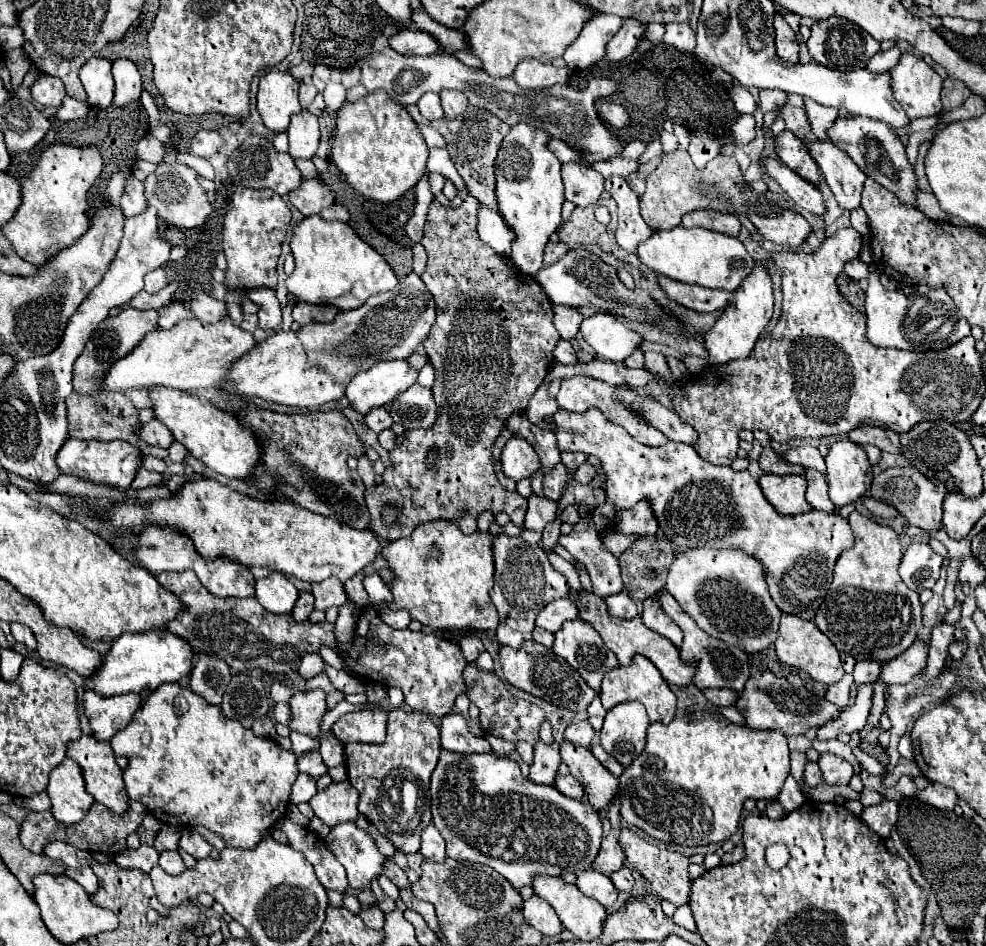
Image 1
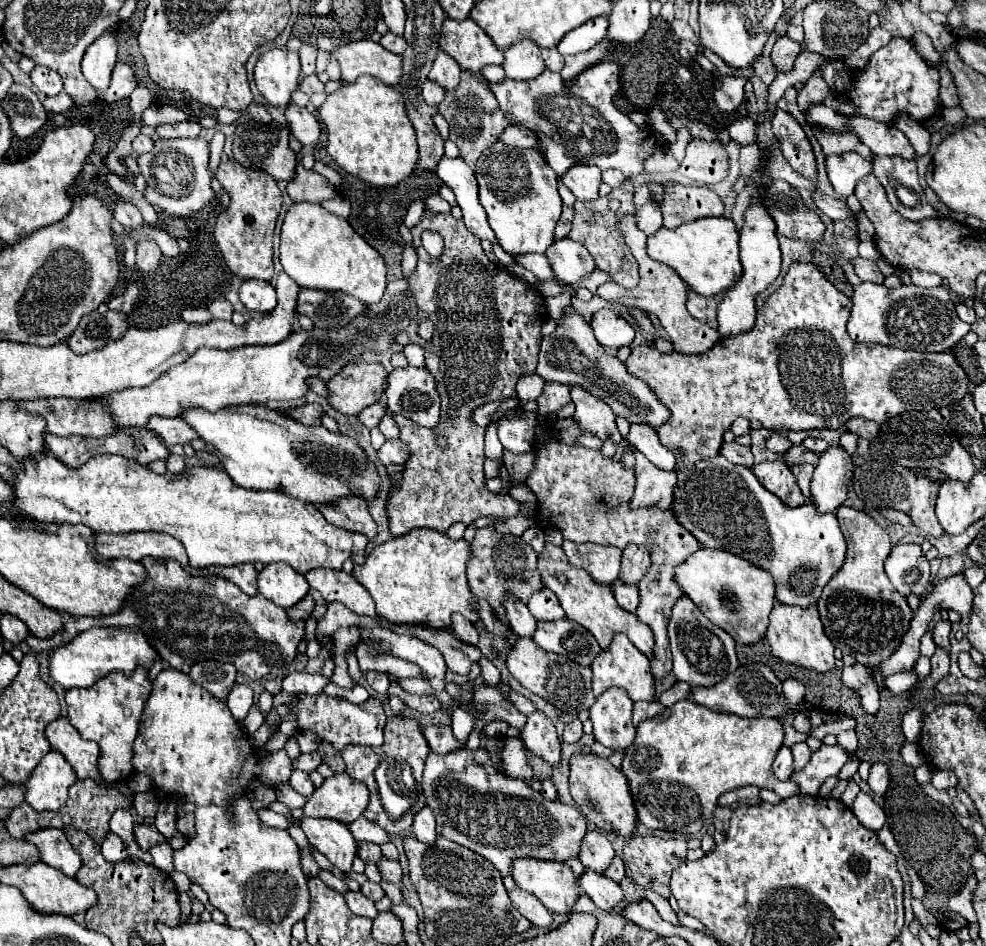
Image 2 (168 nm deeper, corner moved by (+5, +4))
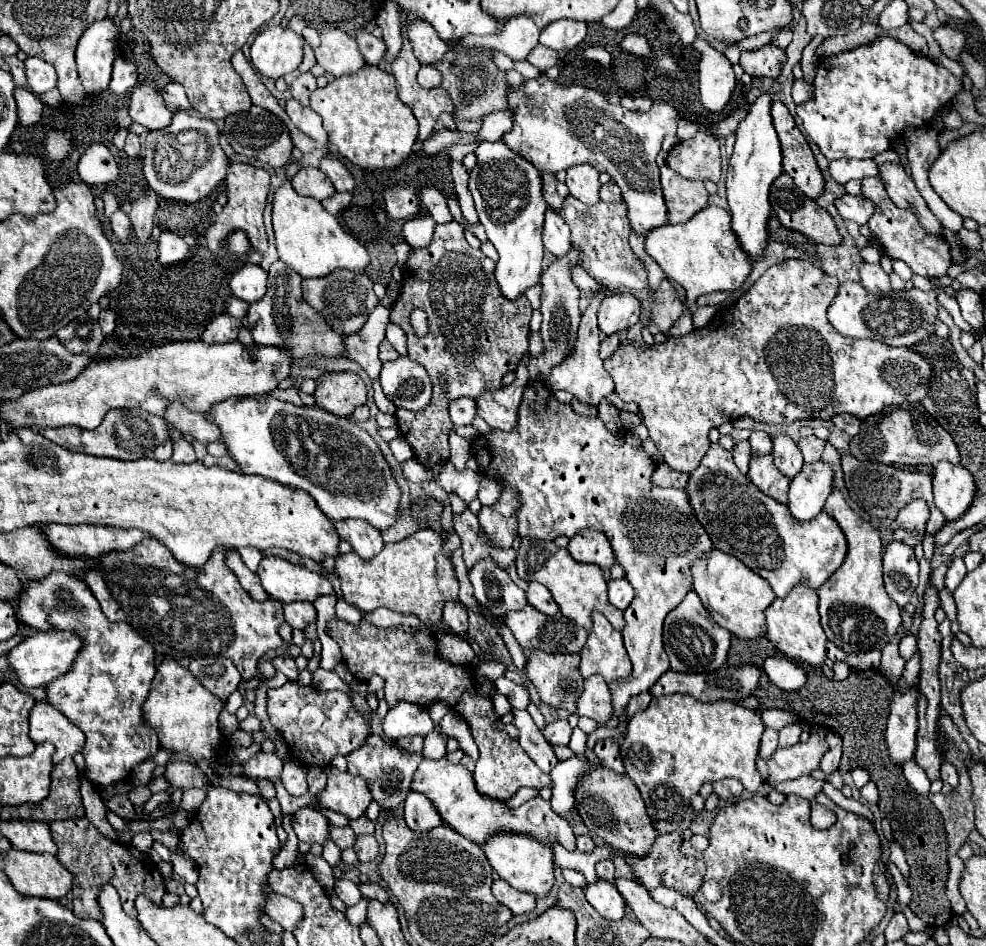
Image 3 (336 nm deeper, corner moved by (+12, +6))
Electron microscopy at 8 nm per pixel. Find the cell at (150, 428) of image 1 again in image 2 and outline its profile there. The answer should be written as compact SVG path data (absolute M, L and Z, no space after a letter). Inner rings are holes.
M152 416L148 422L148 428L156 434L162 436L162 440L168 446L174 444L186 444L194 438L198 438L198 434L194 432L194 428L190 428L182 418L166 418L166 416Z

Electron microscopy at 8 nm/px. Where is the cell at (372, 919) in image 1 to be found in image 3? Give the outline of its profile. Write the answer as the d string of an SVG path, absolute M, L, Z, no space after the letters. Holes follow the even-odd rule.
M339 878L339 880L335 882L335 894L337 894L347 906L353 906L353 904L357 904L357 902L363 898L361 892L359 892L359 888L357 888L357 884L351 882L351 880L347 880L347 878Z

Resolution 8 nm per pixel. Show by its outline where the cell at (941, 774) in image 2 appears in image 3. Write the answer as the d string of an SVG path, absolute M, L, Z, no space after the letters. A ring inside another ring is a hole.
M949 762L941 764L941 782L949 786L957 786L957 770Z

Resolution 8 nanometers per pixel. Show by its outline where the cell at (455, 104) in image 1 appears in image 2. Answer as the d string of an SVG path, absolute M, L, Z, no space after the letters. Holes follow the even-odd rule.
M438 50L438 56L434 58L428 78L438 82L446 92L452 92L452 90L456 90L456 86L460 82L460 72L462 72L462 68L458 66L458 62L452 56L448 56L446 52Z

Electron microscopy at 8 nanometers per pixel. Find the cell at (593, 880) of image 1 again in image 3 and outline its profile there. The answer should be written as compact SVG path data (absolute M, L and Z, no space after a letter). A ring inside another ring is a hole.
M597 880L595 884L589 884L583 888L587 902L603 916L609 920L619 920L623 918L625 912L625 902L619 890L603 880Z

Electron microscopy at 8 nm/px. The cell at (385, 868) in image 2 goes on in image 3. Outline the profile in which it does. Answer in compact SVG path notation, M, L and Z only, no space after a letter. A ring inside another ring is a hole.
M357 836L355 852L359 856L359 862L363 862L363 864L369 864L373 858L377 858L379 856L379 844L377 844L375 836Z

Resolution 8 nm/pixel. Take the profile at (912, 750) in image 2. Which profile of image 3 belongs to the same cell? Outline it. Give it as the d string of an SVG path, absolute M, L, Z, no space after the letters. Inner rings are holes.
M907 760L907 762L903 764L903 774L905 774L905 778L909 780L909 784L911 784L919 794L923 794L923 796L929 794L929 778L925 776L923 768L919 768L913 760Z

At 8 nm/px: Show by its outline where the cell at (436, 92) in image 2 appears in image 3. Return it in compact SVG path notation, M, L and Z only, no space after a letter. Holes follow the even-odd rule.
M421 66L419 74L417 74L417 82L421 84L421 88L431 90L431 88L441 86L441 74L435 66Z

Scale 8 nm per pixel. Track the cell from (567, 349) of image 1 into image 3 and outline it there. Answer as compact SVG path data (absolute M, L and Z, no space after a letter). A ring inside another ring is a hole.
M573 248L571 254L567 254L567 258L559 258L553 264L549 264L543 274L541 274L541 284L543 284L543 294L541 294L541 314L543 314L543 324L541 324L541 338L543 338L543 346L545 352L531 358L529 362L529 380L547 380L551 370L561 364L571 350L575 348L577 342L577 328L579 328L579 288L571 282L569 270L571 266L575 266L579 260L579 252Z

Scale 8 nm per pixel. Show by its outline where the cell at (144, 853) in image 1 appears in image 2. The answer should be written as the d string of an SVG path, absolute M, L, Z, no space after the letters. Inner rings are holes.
M136 824L134 826L134 840L144 852L148 852L150 846L164 842L166 838L164 838L164 834L158 832L158 828L154 824L150 824L150 826L148 824Z

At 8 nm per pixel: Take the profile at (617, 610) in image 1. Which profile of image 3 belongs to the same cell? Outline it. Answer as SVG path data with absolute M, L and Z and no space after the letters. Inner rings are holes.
M623 578L623 580L609 580L609 602L619 608L625 610L633 600L633 586Z

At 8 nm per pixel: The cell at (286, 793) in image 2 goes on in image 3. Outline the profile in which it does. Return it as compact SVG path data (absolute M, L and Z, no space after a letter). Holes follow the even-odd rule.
M257 754L257 756L249 758L241 768L243 768L243 772L241 772L243 778L279 780L281 770L283 770L283 762L275 754Z

